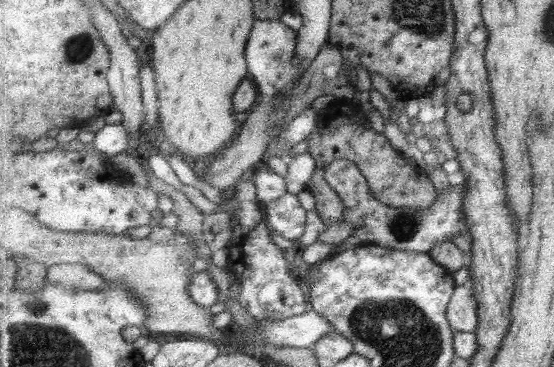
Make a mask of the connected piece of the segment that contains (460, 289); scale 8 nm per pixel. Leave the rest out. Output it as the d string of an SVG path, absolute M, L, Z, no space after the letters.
M473 281L464 286L457 286L453 296L448 319L456 333L467 331L475 333L480 326L480 304L473 290Z

